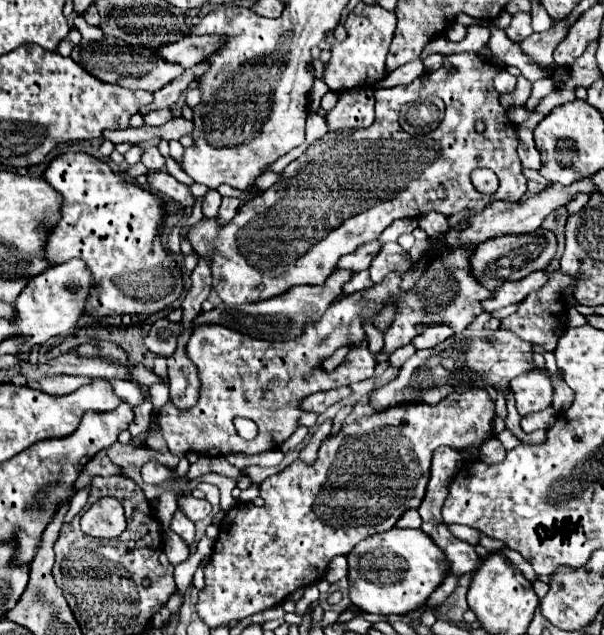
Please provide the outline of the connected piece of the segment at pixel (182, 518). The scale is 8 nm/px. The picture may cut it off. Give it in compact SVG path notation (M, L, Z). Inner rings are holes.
M180 509L174 513L172 523L170 523L170 529L174 533L178 533L186 541L186 545L192 545L194 543L194 535L196 535L194 533L194 525L192 525L192 521L184 513L180 513Z

